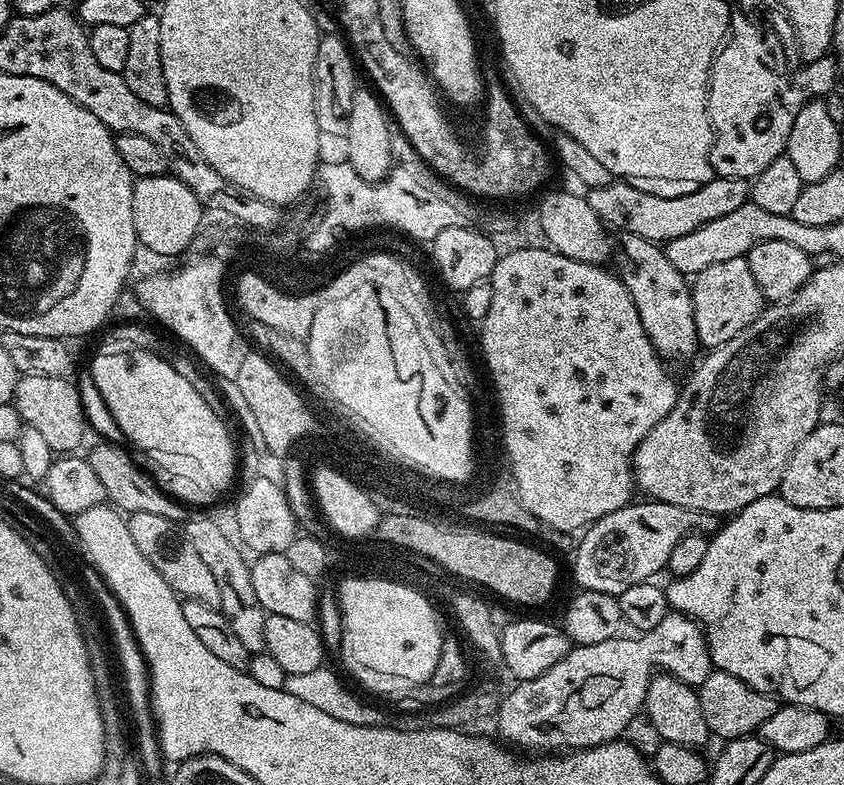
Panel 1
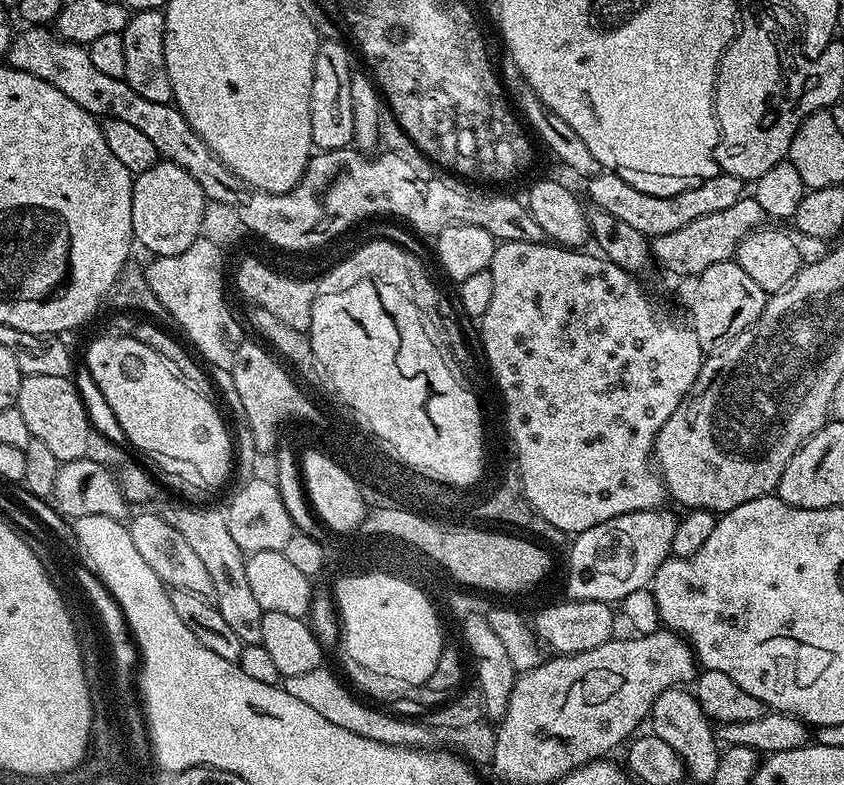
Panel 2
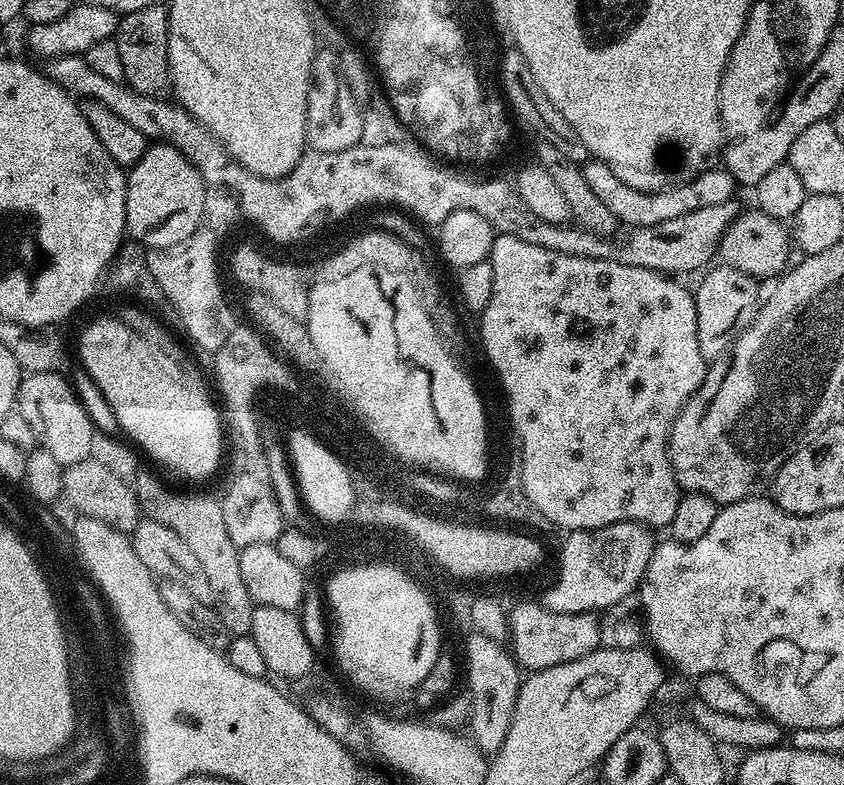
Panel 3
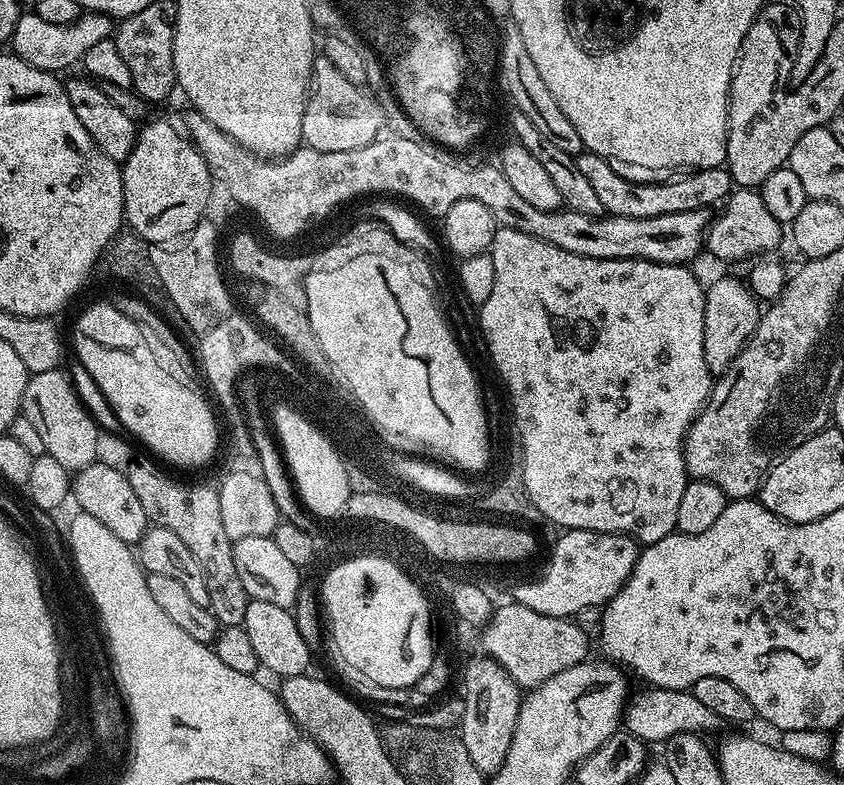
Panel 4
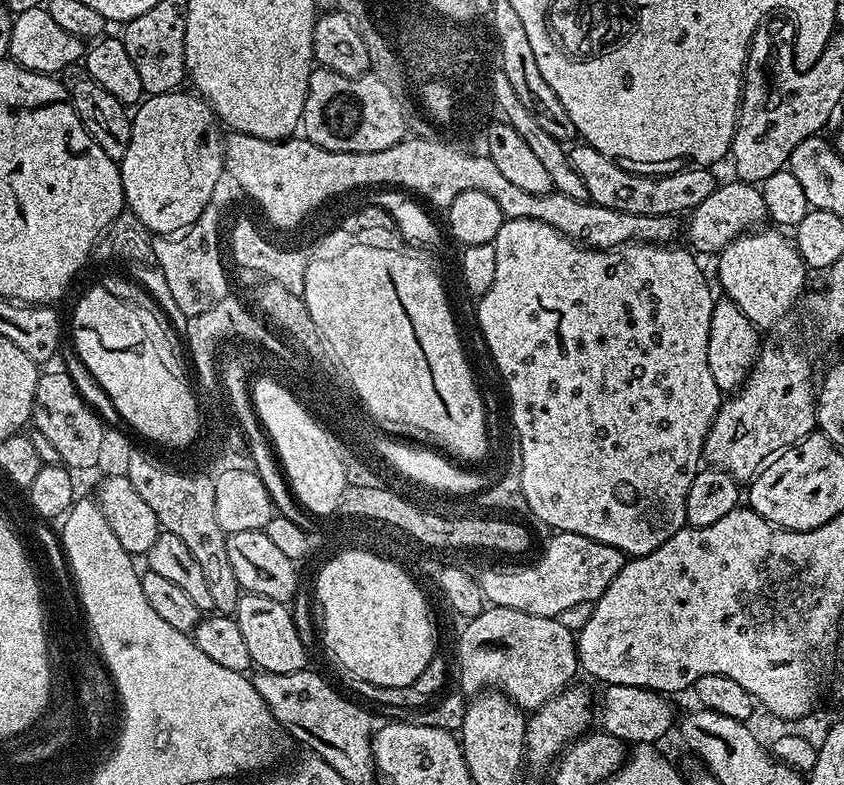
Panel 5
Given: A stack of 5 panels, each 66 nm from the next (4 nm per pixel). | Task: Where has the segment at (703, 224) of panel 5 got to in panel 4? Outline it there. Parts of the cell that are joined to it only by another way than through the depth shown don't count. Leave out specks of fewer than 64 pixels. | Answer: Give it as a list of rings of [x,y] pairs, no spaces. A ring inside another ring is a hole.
[[[737,187],[723,201],[719,212],[720,217],[717,220],[715,217],[709,223],[704,238],[704,248],[714,259],[751,261],[753,258],[775,253],[772,251],[780,244],[782,225],[774,218],[774,214],[770,214],[770,210],[766,210],[766,202],[762,202],[757,189]]]

